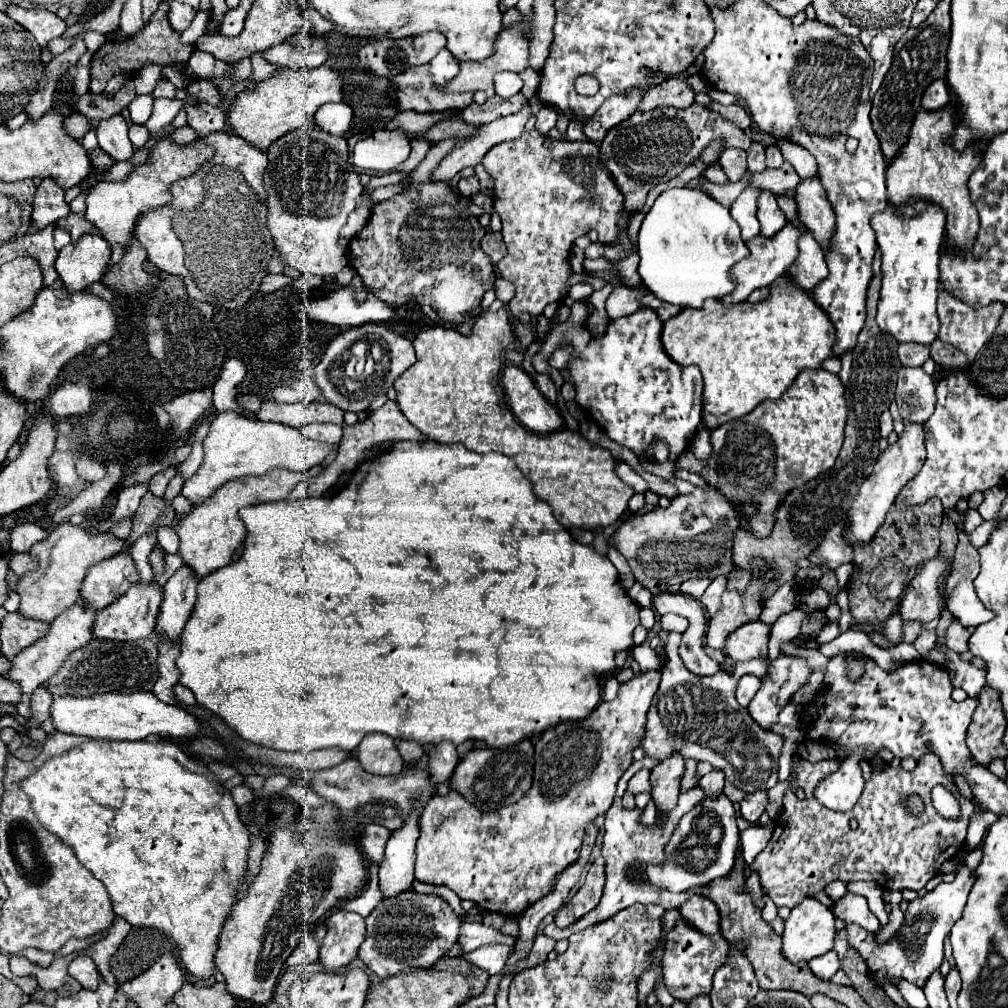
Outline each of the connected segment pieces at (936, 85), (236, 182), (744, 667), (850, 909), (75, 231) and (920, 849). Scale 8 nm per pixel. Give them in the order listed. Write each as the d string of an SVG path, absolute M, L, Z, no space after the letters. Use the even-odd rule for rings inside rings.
M934 80L922 96L922 108L930 110L930 112L946 106L948 102L950 102L950 90L948 90L946 80Z
M214 132L206 136L206 142L216 148L212 160L208 160L194 176L182 178L172 184L172 204L166 208L156 208L146 212L136 224L136 240L148 252L148 260L170 276L180 276L185 284L188 296L202 302L216 304L213 306L213 323L218 329L220 339L226 328L226 312L232 312L246 304L248 300L260 290L264 276L268 274L268 262L274 256L276 248L270 240L270 230L266 228L266 190L262 182L262 174L266 170L268 158L258 148L246 144L246 140L232 136L228 132Z
M668 632L664 646L666 662L660 670L656 698L648 710L648 722L654 724L646 726L646 736L642 740L646 756L664 760L678 752L684 758L712 764L714 770L724 772L724 778L744 792L774 788L778 782L778 756L784 740L770 730L762 730L750 718L748 710L734 700L734 690L740 676L754 674L762 678L774 656L768 654L766 660L738 662L732 674L720 670L714 676L704 678L690 674L682 664L682 658L678 656L680 640L682 636L678 632Z
M846 892L840 900L834 902L834 906L830 910L832 910L834 918L840 918L844 924L858 924L868 932L878 932L880 930L880 922L868 910L868 902L866 902L864 896Z
M70 214L68 218L58 220L58 226L66 228L70 232L72 240L78 240L78 236L82 236L82 234L98 234L98 230L92 224L88 224L84 214Z
M922 756L912 772L894 766L876 770L870 762L860 760L866 786L850 812L828 810L814 796L816 782L838 767L836 759L816 763L800 760L792 764L794 780L784 794L784 810L776 820L772 840L748 866L748 870L758 872L764 892L778 908L794 908L810 892L820 892L834 880L872 880L884 890L922 890L926 882L938 874L940 864L954 858L964 846L974 804L972 800L966 800L958 788L952 788L954 796L962 804L962 816L958 820L946 820L936 814L930 790L936 784L952 784L952 780L942 772L938 756ZM910 796L922 798L922 814L906 810L904 800Z

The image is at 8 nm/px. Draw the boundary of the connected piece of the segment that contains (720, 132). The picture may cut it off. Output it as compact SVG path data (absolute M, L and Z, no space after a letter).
M696 102L684 110L668 106L656 108L652 112L634 112L628 120L614 126L602 140L600 154L620 192L626 196L626 212L630 212L628 216L632 218L642 210L648 192L658 182L676 178L692 160L700 156L710 140L722 136L726 136L728 148L748 150L752 144L752 140L740 128L730 124L722 114Z

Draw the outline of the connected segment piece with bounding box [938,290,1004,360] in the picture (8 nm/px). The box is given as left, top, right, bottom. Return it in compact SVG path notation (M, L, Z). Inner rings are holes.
M940 290L940 296L938 296L938 318L940 318L938 338L942 342L948 342L948 344L956 346L958 350L962 350L968 356L968 360L974 360L978 350L988 342L988 338L992 336L994 328L998 326L998 318L1000 318L1002 312L1004 312L1002 304L990 304L990 306L972 310L968 304L962 304L952 294Z

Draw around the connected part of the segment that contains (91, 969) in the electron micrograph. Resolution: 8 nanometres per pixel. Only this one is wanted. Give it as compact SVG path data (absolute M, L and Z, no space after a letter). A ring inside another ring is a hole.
M76 956L70 966L68 966L68 974L78 980L82 984L82 988L86 990L94 990L98 988L98 970L96 970L96 964L90 956Z

